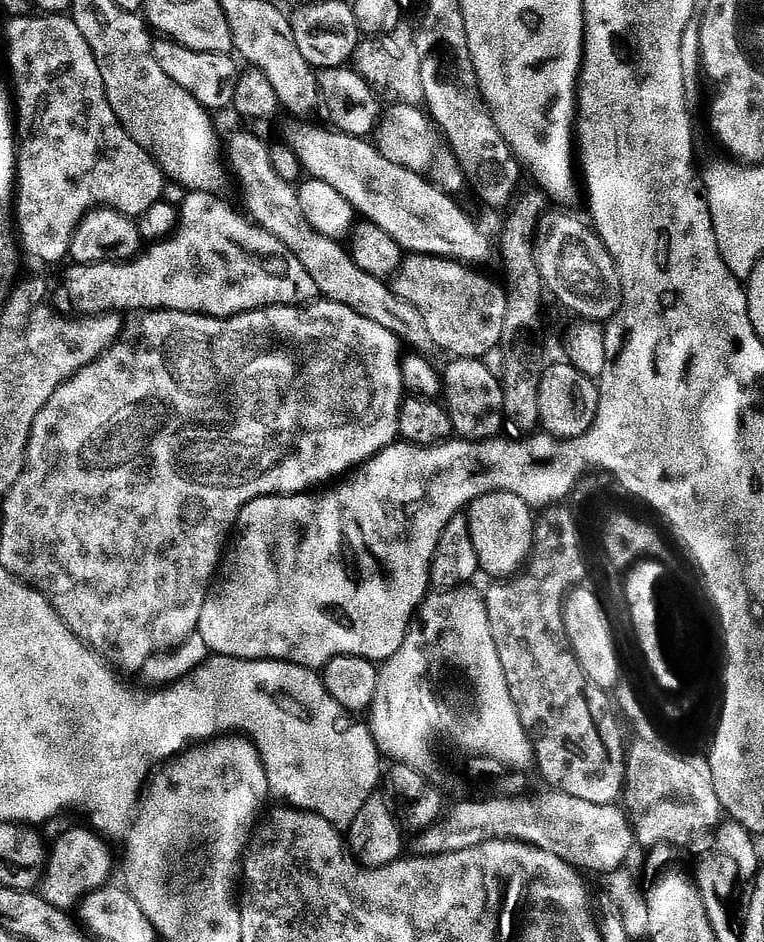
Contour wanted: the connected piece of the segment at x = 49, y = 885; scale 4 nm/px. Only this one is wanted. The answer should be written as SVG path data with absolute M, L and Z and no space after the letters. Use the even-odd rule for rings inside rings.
M87 827L84 828L72 828L50 844L48 858L38 885L38 894L55 908L75 909L84 897L109 883L112 858L108 854L108 848L100 841L103 839L97 833Z

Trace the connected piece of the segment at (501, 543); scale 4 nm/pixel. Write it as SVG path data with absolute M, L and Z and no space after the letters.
M488 492L468 505L466 527L478 554L481 573L489 572L492 578L508 578L521 571L520 563L527 561L533 551L534 524L530 512L525 500L509 492Z

